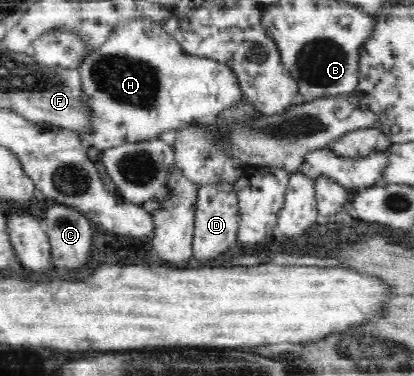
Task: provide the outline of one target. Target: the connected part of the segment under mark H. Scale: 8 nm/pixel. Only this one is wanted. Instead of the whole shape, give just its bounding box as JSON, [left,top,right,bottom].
[77,16,244,152]

